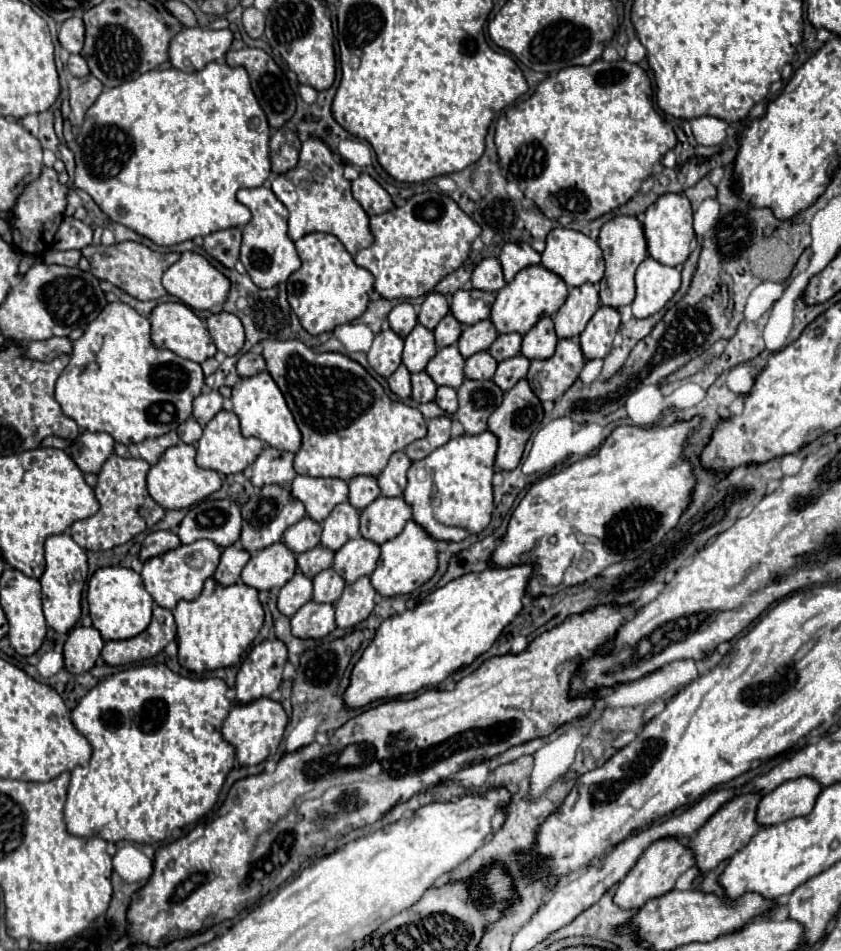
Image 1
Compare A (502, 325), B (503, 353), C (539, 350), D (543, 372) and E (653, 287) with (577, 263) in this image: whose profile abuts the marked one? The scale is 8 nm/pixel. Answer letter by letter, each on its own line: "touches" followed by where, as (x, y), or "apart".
A: touches (556, 275)
B: apart
C: apart
D: apart
E: apart

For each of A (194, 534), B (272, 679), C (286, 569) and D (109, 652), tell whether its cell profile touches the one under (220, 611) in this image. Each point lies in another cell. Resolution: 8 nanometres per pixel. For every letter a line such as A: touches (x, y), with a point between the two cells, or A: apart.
A: apart
B: touches (247, 651)
C: touches (249, 585)
D: touches (175, 624)

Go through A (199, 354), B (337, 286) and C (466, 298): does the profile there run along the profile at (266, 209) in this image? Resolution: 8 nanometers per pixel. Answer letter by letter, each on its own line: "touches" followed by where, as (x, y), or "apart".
A: apart
B: touches (300, 262)
C: apart

